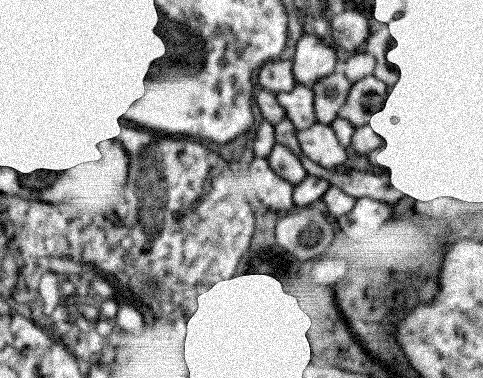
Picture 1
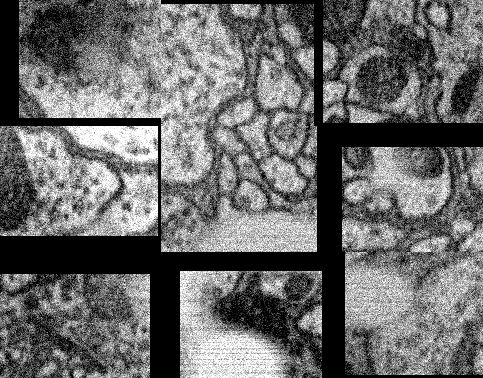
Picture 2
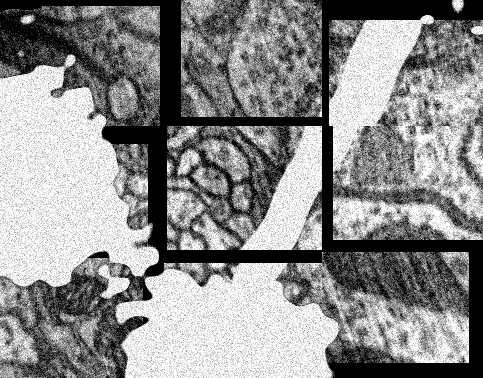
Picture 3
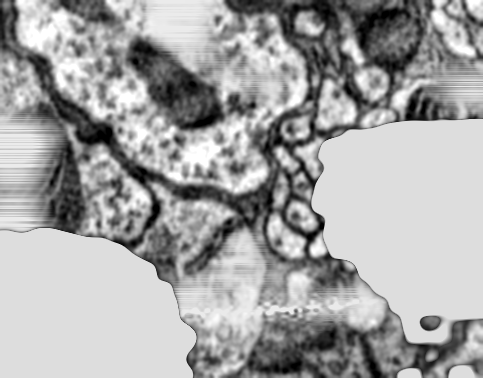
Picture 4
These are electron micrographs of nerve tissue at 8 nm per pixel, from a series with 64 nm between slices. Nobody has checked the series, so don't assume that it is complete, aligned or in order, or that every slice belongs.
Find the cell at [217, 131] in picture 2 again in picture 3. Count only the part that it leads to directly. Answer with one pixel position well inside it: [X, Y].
[239, 224]

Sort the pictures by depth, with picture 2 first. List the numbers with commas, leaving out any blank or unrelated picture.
2, 4, 1, 3

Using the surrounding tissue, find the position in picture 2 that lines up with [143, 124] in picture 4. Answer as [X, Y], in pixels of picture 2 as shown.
[108, 108]

